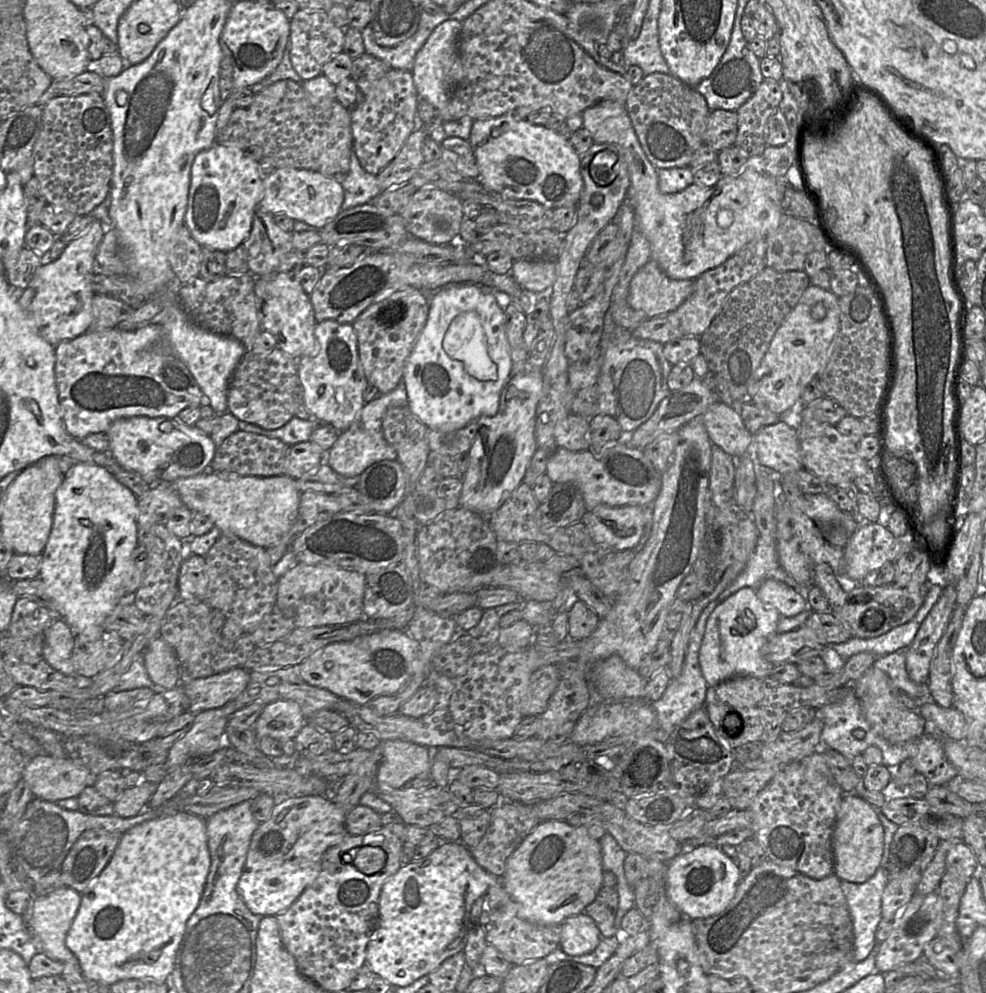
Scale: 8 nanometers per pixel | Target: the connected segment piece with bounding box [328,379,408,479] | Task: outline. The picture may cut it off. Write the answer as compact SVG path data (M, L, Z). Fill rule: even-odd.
M403 379L391 392L379 394L372 401L365 403L355 421L347 430L340 433L328 451L328 465L341 476L357 479L374 463L383 460L396 460L397 452L384 438L382 421L389 407L406 405L408 405L408 399Z

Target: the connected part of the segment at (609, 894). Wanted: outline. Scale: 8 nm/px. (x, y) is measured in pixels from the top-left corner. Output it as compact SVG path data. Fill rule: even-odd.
M602 886L596 898L584 910L596 923L602 936L616 935L615 917L619 895L616 887Z

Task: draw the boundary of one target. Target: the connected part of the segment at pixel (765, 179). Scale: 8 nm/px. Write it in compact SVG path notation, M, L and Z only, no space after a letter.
M604 100L587 108L581 115L582 127L589 131L594 143L611 144L622 155L630 177L628 197L634 209L635 226L649 242L651 259L669 278L695 280L704 272L723 264L750 242L766 238L780 225L784 215L782 200L788 186L781 178L774 178L763 171L746 167L736 174L723 175L712 187L693 183L681 192L663 194L659 189L657 169L646 157L624 103Z

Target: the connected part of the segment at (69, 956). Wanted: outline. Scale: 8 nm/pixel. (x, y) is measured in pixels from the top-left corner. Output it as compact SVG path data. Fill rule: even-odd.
M63 887L40 897L34 897L30 905L29 928L38 941L38 952L44 952L53 960L71 963L80 969L77 957L66 946L66 936L77 915L81 904L81 894L76 890Z

